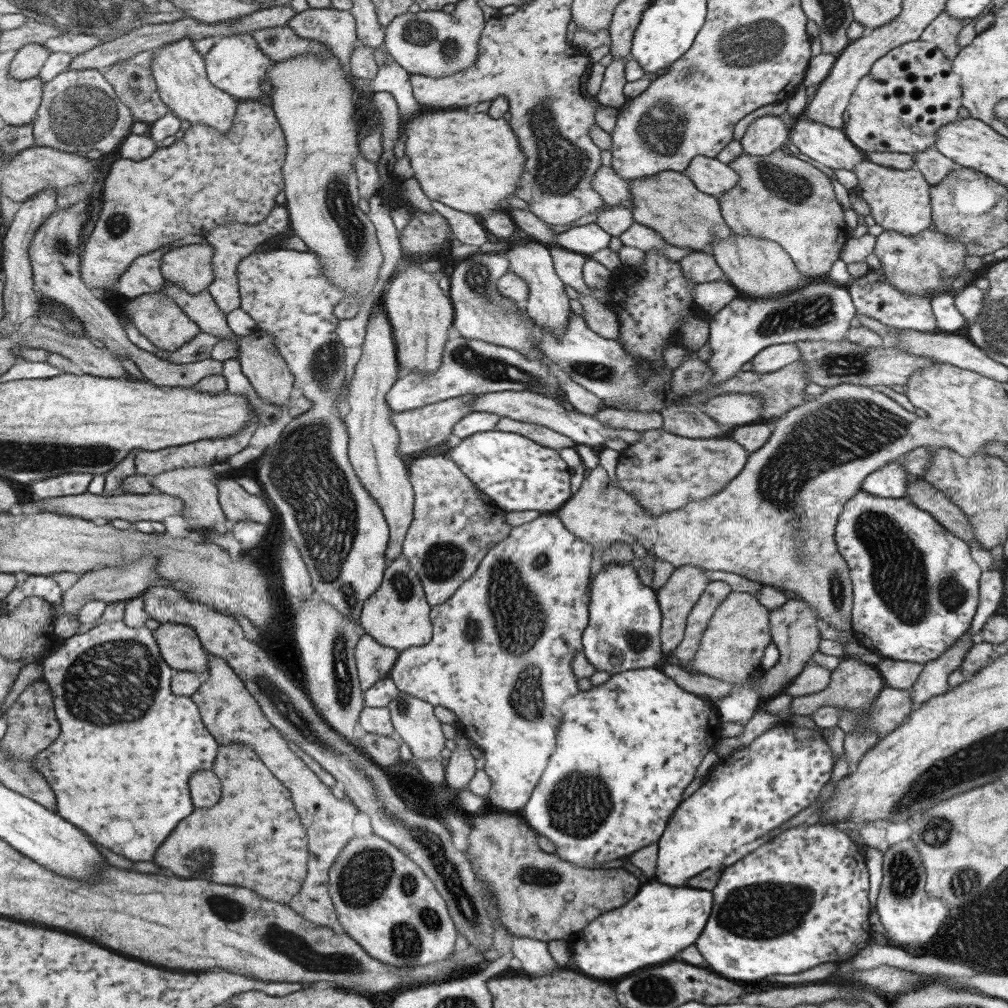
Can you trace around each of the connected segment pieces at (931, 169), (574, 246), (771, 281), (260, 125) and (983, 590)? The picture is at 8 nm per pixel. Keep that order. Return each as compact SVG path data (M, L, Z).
M934 146L913 154L913 160L913 168L923 175L928 185L937 184L949 171L961 167L950 158L945 158Z
M597 224L573 226L554 236L554 244L562 249L588 257L592 252L607 247L610 234L601 230Z
M733 233L727 238L715 237L710 242L710 253L722 270L725 280L745 297L770 299L798 289L810 281L795 268L789 255L776 242L763 237Z
M237 100L234 120L226 133L203 123L190 124L180 139L167 147L158 145L143 160L118 157L103 178L99 216L89 238L81 246L78 269L82 283L91 291L109 290L130 263L162 244L188 234L205 236L213 226L228 222L247 225L261 222L276 205L273 198L284 189L280 168L285 153L285 139L269 103Z
M1001 571L981 572L981 578L978 580L978 603L969 628L974 644L982 642L979 632L987 619L995 614L995 610L1001 604L1003 579Z

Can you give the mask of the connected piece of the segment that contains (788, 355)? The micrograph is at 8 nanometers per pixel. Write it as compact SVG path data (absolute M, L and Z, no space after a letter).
M795 343L774 344L760 350L751 360L749 371L756 373L770 373L779 370L800 358L800 350Z

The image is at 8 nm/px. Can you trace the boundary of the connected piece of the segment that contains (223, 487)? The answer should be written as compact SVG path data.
M219 477L215 480L215 486L219 507L230 524L248 520L265 525L271 519L269 506L259 496L244 492L235 478Z

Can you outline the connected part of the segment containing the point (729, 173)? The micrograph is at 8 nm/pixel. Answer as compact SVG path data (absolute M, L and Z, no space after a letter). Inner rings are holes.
M693 157L687 168L681 172L686 175L694 187L702 193L717 198L722 192L729 190L738 181L736 172L715 157Z

